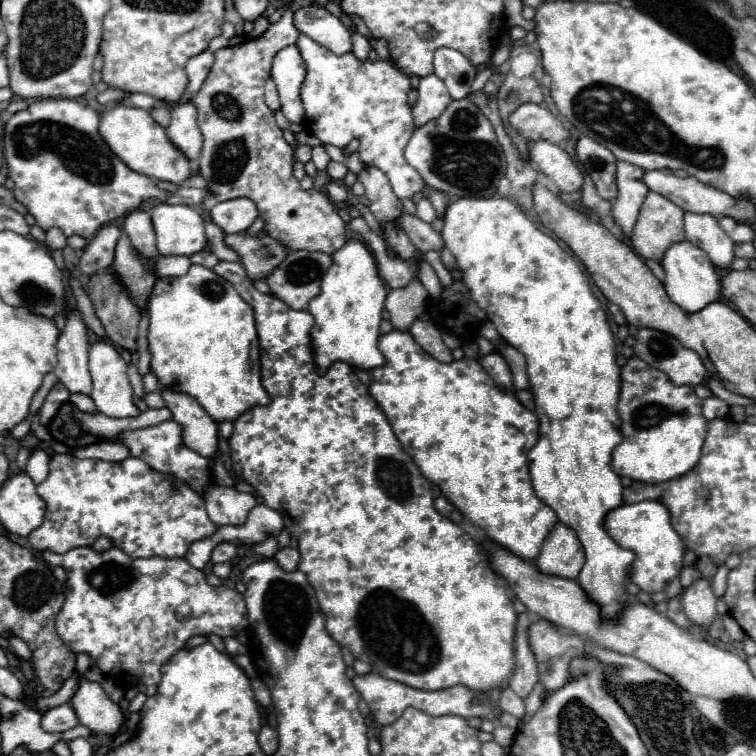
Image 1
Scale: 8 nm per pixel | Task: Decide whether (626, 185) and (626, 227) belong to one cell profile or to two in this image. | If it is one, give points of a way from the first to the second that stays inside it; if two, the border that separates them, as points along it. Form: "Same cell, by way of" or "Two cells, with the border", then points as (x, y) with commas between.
Same cell, by way of (625, 206)

